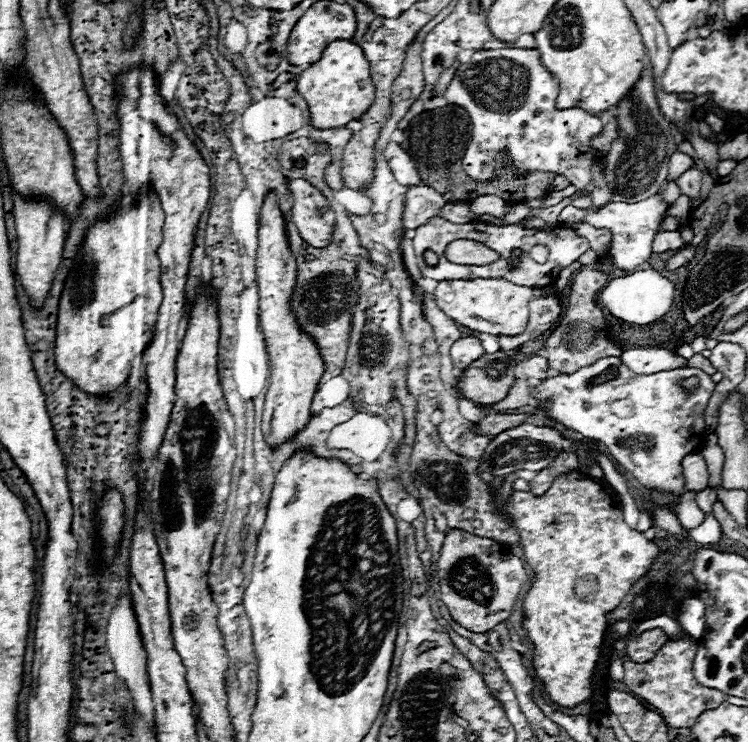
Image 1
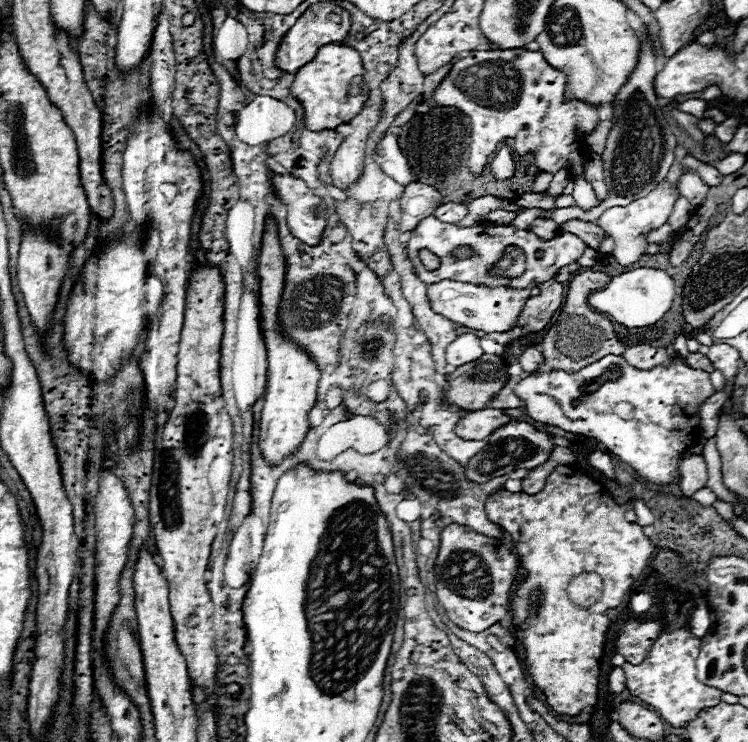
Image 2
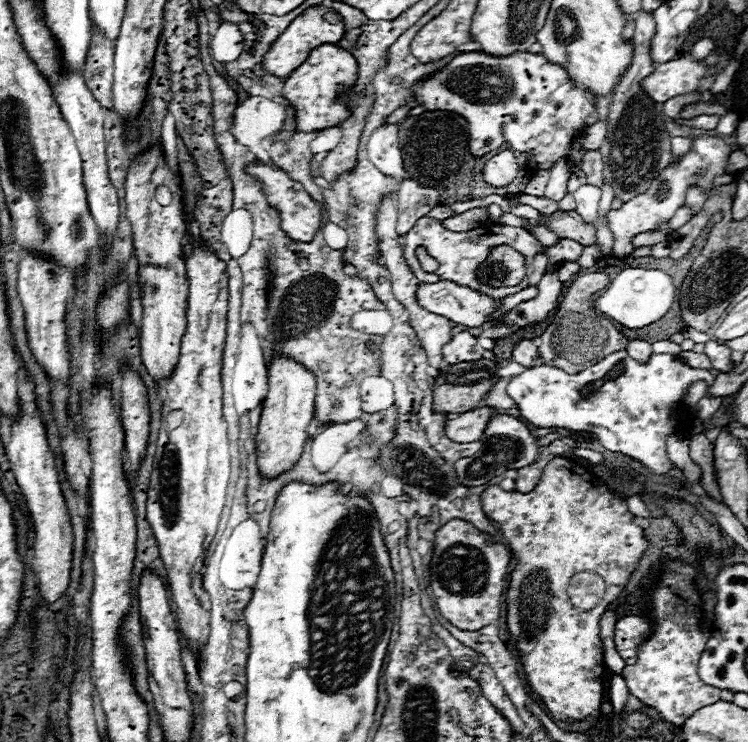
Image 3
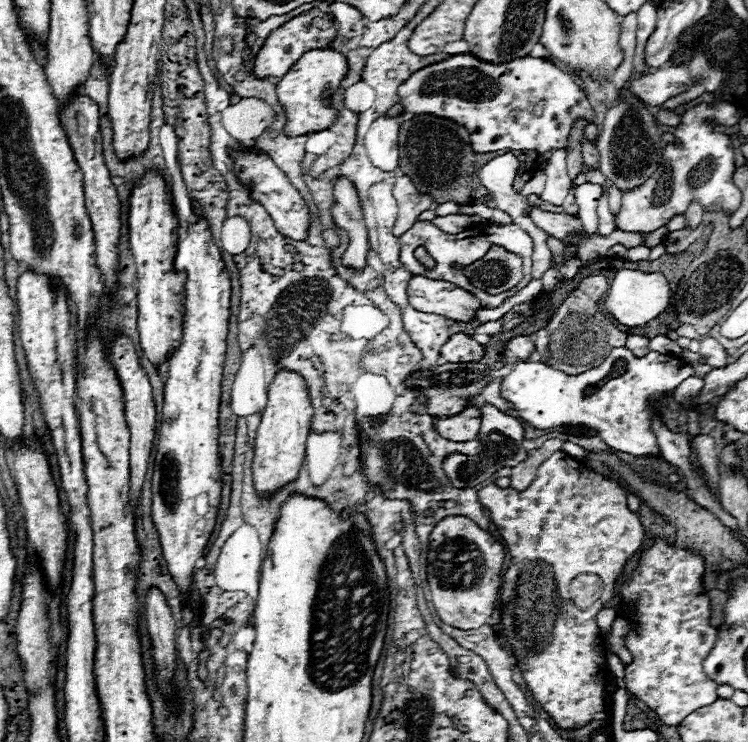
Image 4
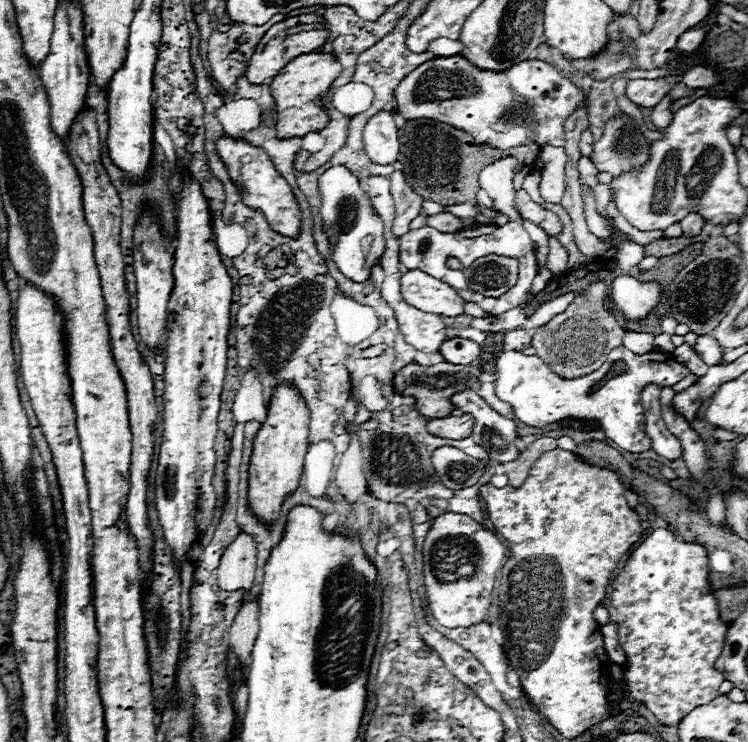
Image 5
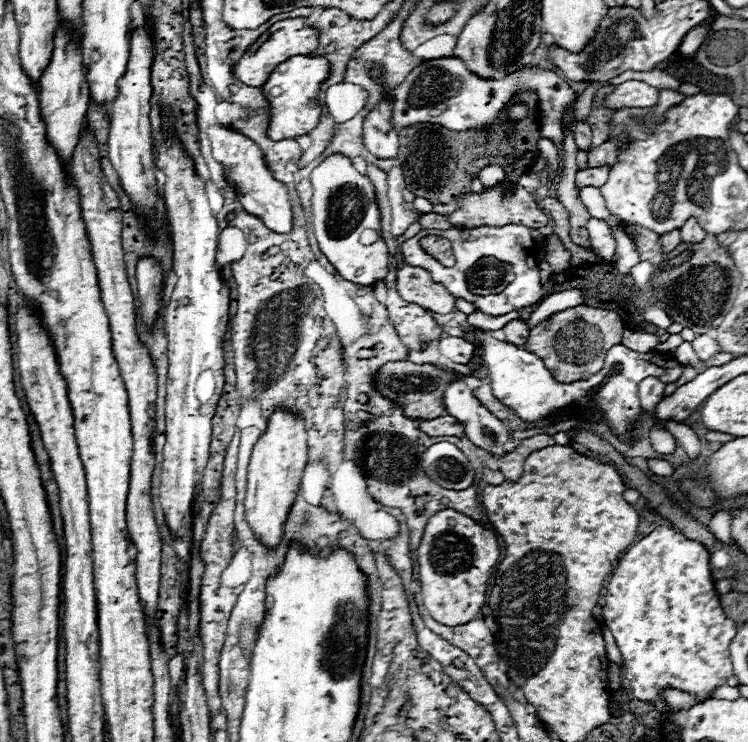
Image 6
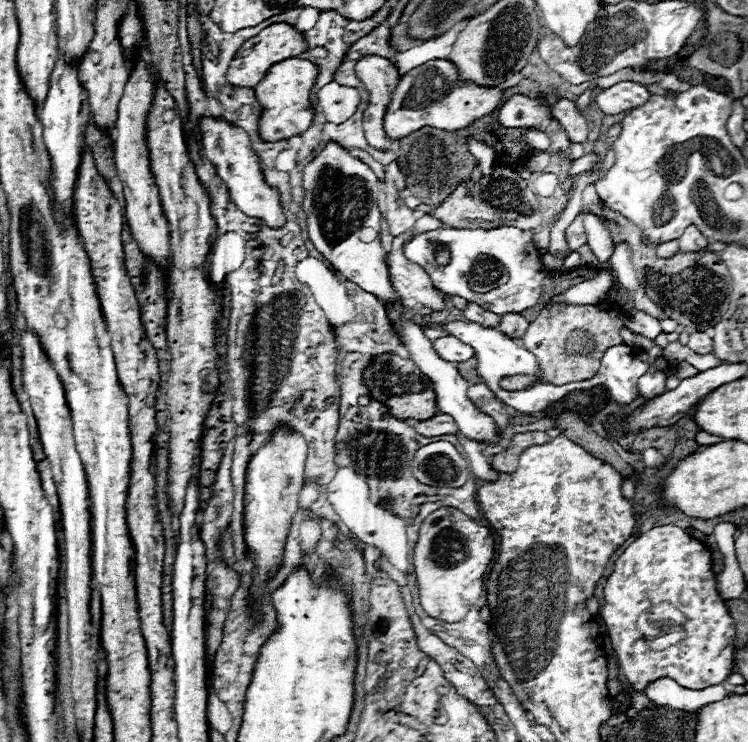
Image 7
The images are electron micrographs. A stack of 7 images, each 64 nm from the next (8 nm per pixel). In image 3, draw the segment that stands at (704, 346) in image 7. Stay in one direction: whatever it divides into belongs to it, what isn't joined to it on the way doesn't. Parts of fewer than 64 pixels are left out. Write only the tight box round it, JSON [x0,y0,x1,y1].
[704,342,732,372]

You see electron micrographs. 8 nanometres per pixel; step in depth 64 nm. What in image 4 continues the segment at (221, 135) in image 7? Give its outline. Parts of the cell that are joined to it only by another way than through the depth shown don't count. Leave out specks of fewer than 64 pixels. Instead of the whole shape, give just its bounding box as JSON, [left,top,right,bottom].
[236,154,310,240]

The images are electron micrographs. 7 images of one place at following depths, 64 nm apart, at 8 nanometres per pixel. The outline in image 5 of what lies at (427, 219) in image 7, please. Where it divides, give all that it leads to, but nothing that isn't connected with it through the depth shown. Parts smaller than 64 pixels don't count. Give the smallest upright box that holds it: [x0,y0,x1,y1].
[426,212,466,232]

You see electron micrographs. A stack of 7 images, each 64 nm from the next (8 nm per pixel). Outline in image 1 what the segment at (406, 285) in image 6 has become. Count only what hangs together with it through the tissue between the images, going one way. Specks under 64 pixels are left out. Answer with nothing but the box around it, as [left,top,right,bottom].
[436,278,534,336]

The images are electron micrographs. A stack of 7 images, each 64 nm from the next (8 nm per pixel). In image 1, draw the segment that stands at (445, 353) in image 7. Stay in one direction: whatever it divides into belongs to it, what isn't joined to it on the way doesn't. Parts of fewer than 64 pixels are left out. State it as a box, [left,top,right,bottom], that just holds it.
[450,336,484,370]

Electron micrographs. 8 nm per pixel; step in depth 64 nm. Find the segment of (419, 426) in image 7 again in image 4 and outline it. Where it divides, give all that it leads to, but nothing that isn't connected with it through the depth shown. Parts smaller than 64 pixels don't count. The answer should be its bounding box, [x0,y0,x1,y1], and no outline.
[436,408,480,442]

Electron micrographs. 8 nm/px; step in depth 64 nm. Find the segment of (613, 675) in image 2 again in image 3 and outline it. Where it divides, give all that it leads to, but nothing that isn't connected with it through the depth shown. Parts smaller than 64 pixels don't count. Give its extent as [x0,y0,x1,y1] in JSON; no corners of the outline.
[610,674,628,716]

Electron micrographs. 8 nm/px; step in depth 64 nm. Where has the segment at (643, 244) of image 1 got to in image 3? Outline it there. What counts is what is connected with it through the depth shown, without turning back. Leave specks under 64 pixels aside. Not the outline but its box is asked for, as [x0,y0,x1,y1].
[606,136,730,260]

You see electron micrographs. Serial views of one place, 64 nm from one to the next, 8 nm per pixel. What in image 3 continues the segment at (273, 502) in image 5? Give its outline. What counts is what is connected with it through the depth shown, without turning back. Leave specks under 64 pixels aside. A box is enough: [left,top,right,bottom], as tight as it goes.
[256,356,316,476]

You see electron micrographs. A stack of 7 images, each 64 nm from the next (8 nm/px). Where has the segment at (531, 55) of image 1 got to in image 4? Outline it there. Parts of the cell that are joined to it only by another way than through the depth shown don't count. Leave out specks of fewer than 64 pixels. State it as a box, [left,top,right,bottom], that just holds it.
[400,54,602,234]

